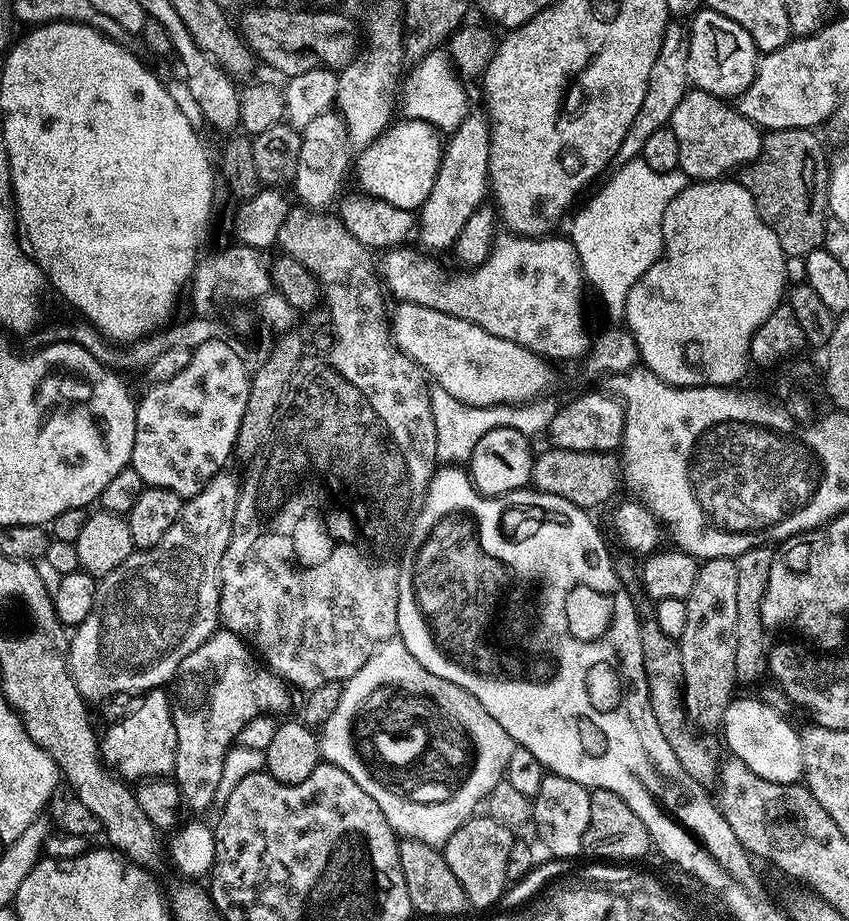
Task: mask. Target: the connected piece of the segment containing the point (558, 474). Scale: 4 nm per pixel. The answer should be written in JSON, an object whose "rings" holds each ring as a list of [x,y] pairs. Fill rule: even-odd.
{"rings":[[[549,447],[535,457],[532,465],[531,483],[535,491],[554,494],[574,502],[574,506],[593,510],[604,504],[622,488],[622,460],[616,452],[587,452],[586,450],[562,450]]]}

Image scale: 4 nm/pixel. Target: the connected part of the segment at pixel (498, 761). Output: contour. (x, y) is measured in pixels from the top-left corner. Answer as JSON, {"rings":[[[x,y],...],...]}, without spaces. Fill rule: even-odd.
{"rings":[[[398,638],[388,640],[368,659],[366,666],[358,670],[358,674],[343,681],[338,706],[334,706],[330,718],[319,729],[318,739],[323,759],[346,770],[346,774],[350,774],[350,778],[354,778],[354,782],[358,782],[358,786],[362,786],[362,790],[366,790],[366,794],[370,794],[370,798],[378,802],[393,832],[433,846],[442,846],[448,841],[450,834],[458,830],[458,826],[462,826],[473,816],[479,809],[476,807],[479,804],[481,807],[487,801],[490,790],[494,790],[494,786],[505,779],[506,762],[510,762],[510,754],[518,746],[510,738],[510,734],[506,734],[506,730],[502,730],[502,726],[498,726],[498,722],[494,722],[494,718],[486,714],[486,706],[482,706],[482,702],[474,698],[474,694],[462,690],[462,686],[454,686],[454,682],[446,682],[446,678],[438,678],[438,674],[430,674],[430,670],[426,670],[426,666],[422,666],[422,662],[418,662],[418,658],[414,658],[414,654],[410,654],[410,650],[406,650],[406,646]],[[385,686],[403,690],[413,696],[425,697],[439,704],[467,732],[474,749],[474,759],[468,775],[455,785],[453,792],[456,793],[453,796],[448,796],[445,800],[432,800],[429,804],[411,800],[408,797],[411,795],[395,792],[378,782],[360,760],[356,753],[356,741],[352,738],[353,723],[370,694]]]}

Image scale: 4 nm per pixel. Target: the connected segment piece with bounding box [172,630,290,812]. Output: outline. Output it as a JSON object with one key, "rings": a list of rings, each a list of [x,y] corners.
{"rings":[[[217,630],[194,654],[190,654],[182,662],[178,679],[175,681],[176,692],[180,695],[180,704],[175,705],[172,721],[176,723],[176,766],[174,783],[180,790],[185,805],[200,812],[208,808],[216,800],[218,778],[222,778],[222,762],[229,748],[237,743],[242,726],[250,722],[250,718],[261,714],[280,714],[288,704],[289,685],[272,675],[267,667],[259,663],[252,664],[254,653],[240,637],[227,630]]]}

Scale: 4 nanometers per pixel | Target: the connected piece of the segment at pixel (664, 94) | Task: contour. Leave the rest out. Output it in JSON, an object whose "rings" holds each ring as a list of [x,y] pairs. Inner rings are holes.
{"rings":[[[669,19],[666,30],[662,34],[662,46],[658,46],[658,58],[654,58],[654,67],[650,69],[650,82],[646,82],[646,98],[642,98],[642,106],[638,109],[634,122],[630,122],[630,130],[626,130],[626,138],[622,138],[622,146],[618,146],[615,159],[617,165],[637,159],[642,146],[646,146],[646,141],[657,130],[671,125],[672,115],[678,107],[678,102],[682,102],[682,98],[690,90],[688,78],[690,34],[688,29],[689,25],[683,19]]]}

